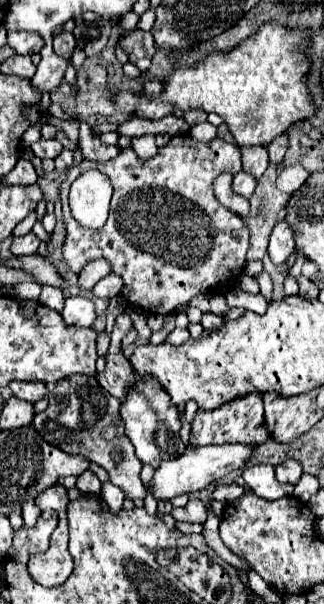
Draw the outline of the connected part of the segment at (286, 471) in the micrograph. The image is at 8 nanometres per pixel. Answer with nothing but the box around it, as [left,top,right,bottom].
[275,459,303,485]

